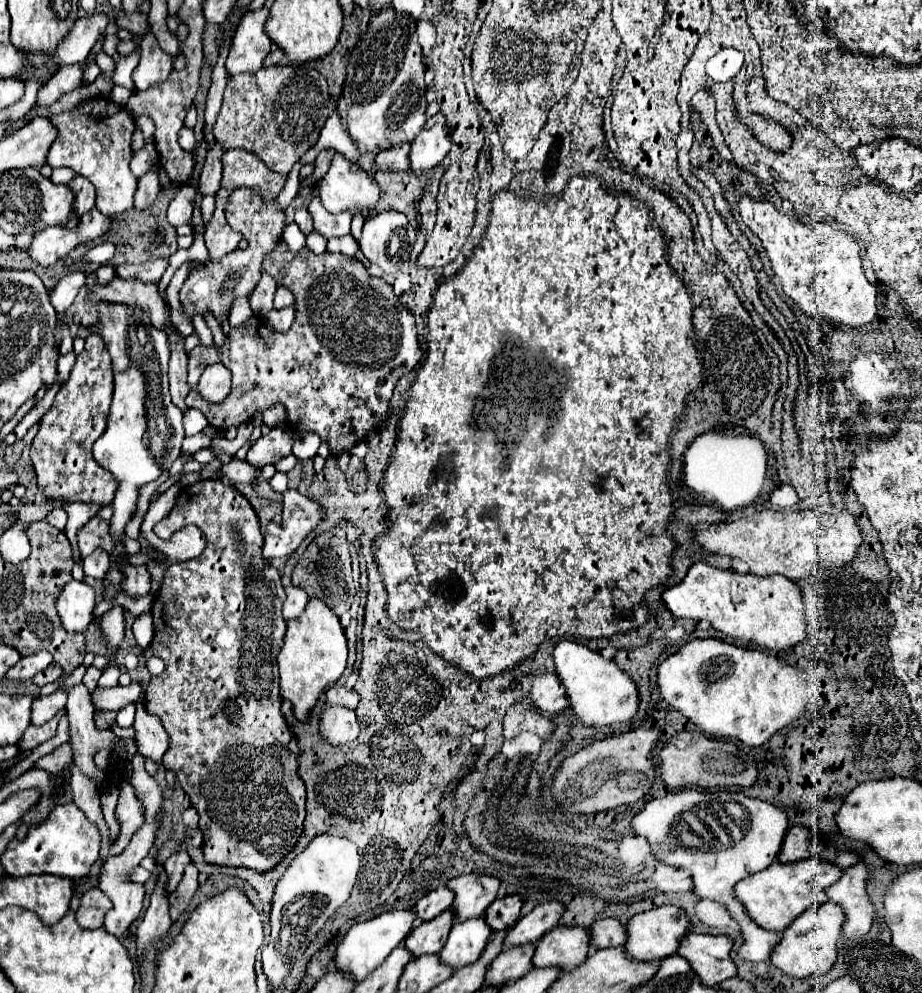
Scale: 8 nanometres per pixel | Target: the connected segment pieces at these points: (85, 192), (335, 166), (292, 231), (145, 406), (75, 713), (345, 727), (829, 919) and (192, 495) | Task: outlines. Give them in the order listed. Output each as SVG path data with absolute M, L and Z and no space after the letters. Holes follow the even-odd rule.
M70 181L66 183L74 191L74 213L80 217L94 207L94 185L90 181Z
M336 153L330 171L320 181L320 199L330 213L348 211L366 217L380 199L380 187L364 169Z
M296 223L286 225L286 229L282 233L282 241L288 245L288 249L292 253L298 253L302 247L306 247L306 235L302 235L302 231Z
M102 303L98 307L98 323L92 329L79 326L77 337L86 339L88 333L102 337L114 371L110 417L106 431L94 443L94 459L118 479L118 491L112 499L114 517L110 521L110 533L118 541L136 509L138 489L158 479L160 465L172 465L182 449L182 411L174 407L168 393L168 335L152 325L148 313L130 305Z
M84 683L76 685L76 689L68 693L66 709L70 719L70 745L74 749L74 761L84 773L96 779L98 787L102 787L106 773L96 767L94 753L98 749L112 749L116 745L116 735L96 729L90 691Z
M336 705L336 707L328 707L322 713L320 731L322 731L322 737L326 741L330 741L332 745L342 745L342 743L350 743L358 737L360 725L358 725L356 713L352 709L344 709L344 707Z
M828 901L818 907L804 911L788 929L784 929L782 943L774 949L770 963L780 971L792 977L810 977L810 975L826 975L838 957L838 941L842 937L844 927L844 911L840 905Z
M202 479L190 487L182 487L180 497L174 505L174 509L170 511L170 515L166 515L160 523L154 525L154 533L160 539L170 539L178 529L186 527L186 525L196 525L200 531L204 531L206 535L206 549L200 557L196 559L188 559L188 561L180 561L180 563L172 563L166 567L164 571L164 581L160 585L160 591L156 593L154 605L152 605L152 617L154 617L154 639L150 643L148 649L144 649L144 659L148 661L150 657L160 657L166 661L166 671L160 673L158 677L152 677L146 689L146 711L152 715L158 715L164 729L170 735L170 747L162 759L162 765L166 769L172 769L178 777L178 781L182 783L186 795L190 797L192 807L198 811L200 815L200 831L204 837L204 859L210 865L228 865L228 867L246 867L258 873L268 873L272 869L276 869L284 855L288 855L290 851L294 851L302 831L304 831L304 817L306 817L306 789L304 789L304 781L298 777L296 769L298 769L298 761L296 755L288 751L288 743L292 739L292 733L284 721L284 715L280 711L282 699L278 693L278 653L284 645L284 635L286 635L286 621L282 619L282 605L284 605L284 587L282 587L282 579L280 573L266 563L266 559L262 557L262 545L264 545L264 537L260 531L260 521L254 513L254 509L250 507L248 499L242 497L234 487L226 487L222 485L220 479ZM252 759L252 767L244 767L246 761ZM232 761L232 767L226 767L226 763Z

